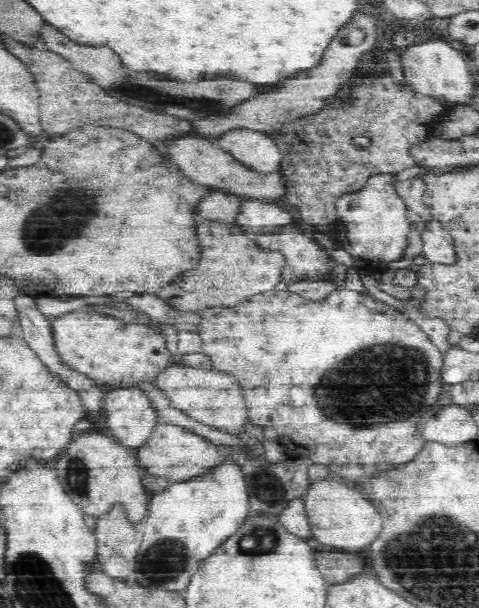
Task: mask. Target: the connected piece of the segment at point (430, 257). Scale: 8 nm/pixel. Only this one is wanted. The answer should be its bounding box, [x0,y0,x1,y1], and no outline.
[421,220,459,266]

